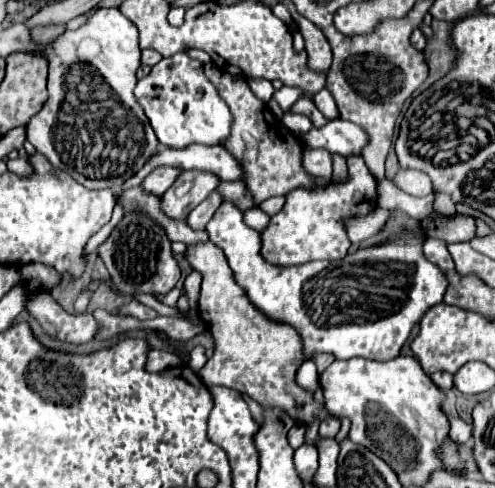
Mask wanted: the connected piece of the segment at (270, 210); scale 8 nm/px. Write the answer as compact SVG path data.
M272 197L272 199L262 201L258 207L260 207L264 213L274 215L274 213L278 213L278 211L282 209L282 205L284 205L284 197Z

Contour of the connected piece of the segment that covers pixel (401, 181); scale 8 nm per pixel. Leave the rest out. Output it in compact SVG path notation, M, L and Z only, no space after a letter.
M406 169L406 171L398 171L392 179L392 183L396 187L400 187L402 191L411 191L413 196L426 196L432 192L432 182L428 179L426 173L416 171L416 169Z

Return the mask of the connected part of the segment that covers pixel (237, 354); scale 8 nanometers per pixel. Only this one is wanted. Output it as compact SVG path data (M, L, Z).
M210 241L186 245L184 259L190 267L202 273L202 293L198 303L200 319L206 321L212 337L214 337L214 355L208 359L200 377L210 385L224 385L246 393L262 407L282 407L290 411L294 421L300 423L310 421L314 415L320 419L330 417L328 411L318 411L312 395L296 385L294 375L302 363L302 345L298 341L298 333L290 329L290 325L274 325L274 321L266 321L262 313L258 313L238 285L234 285L230 267L226 265L226 257L222 249L218 249Z

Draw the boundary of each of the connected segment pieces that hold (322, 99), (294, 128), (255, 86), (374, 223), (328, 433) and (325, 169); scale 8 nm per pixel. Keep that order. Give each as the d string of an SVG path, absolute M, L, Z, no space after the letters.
M322 89L320 93L316 93L316 107L328 119L333 120L339 116L336 102L326 89Z
M284 113L284 127L290 129L294 135L302 135L308 133L312 129L312 121L306 115L294 115L294 113Z
M250 79L250 89L264 103L268 103L272 99L272 93L274 93L274 87L268 79Z
M376 211L370 213L370 217L364 217L362 221L350 221L350 241L360 243L374 237L384 229L388 217L390 217L388 211Z
M328 418L320 423L319 433L322 437L335 438L341 427L340 419Z
M304 149L302 165L312 177L332 179L332 157L326 149Z

